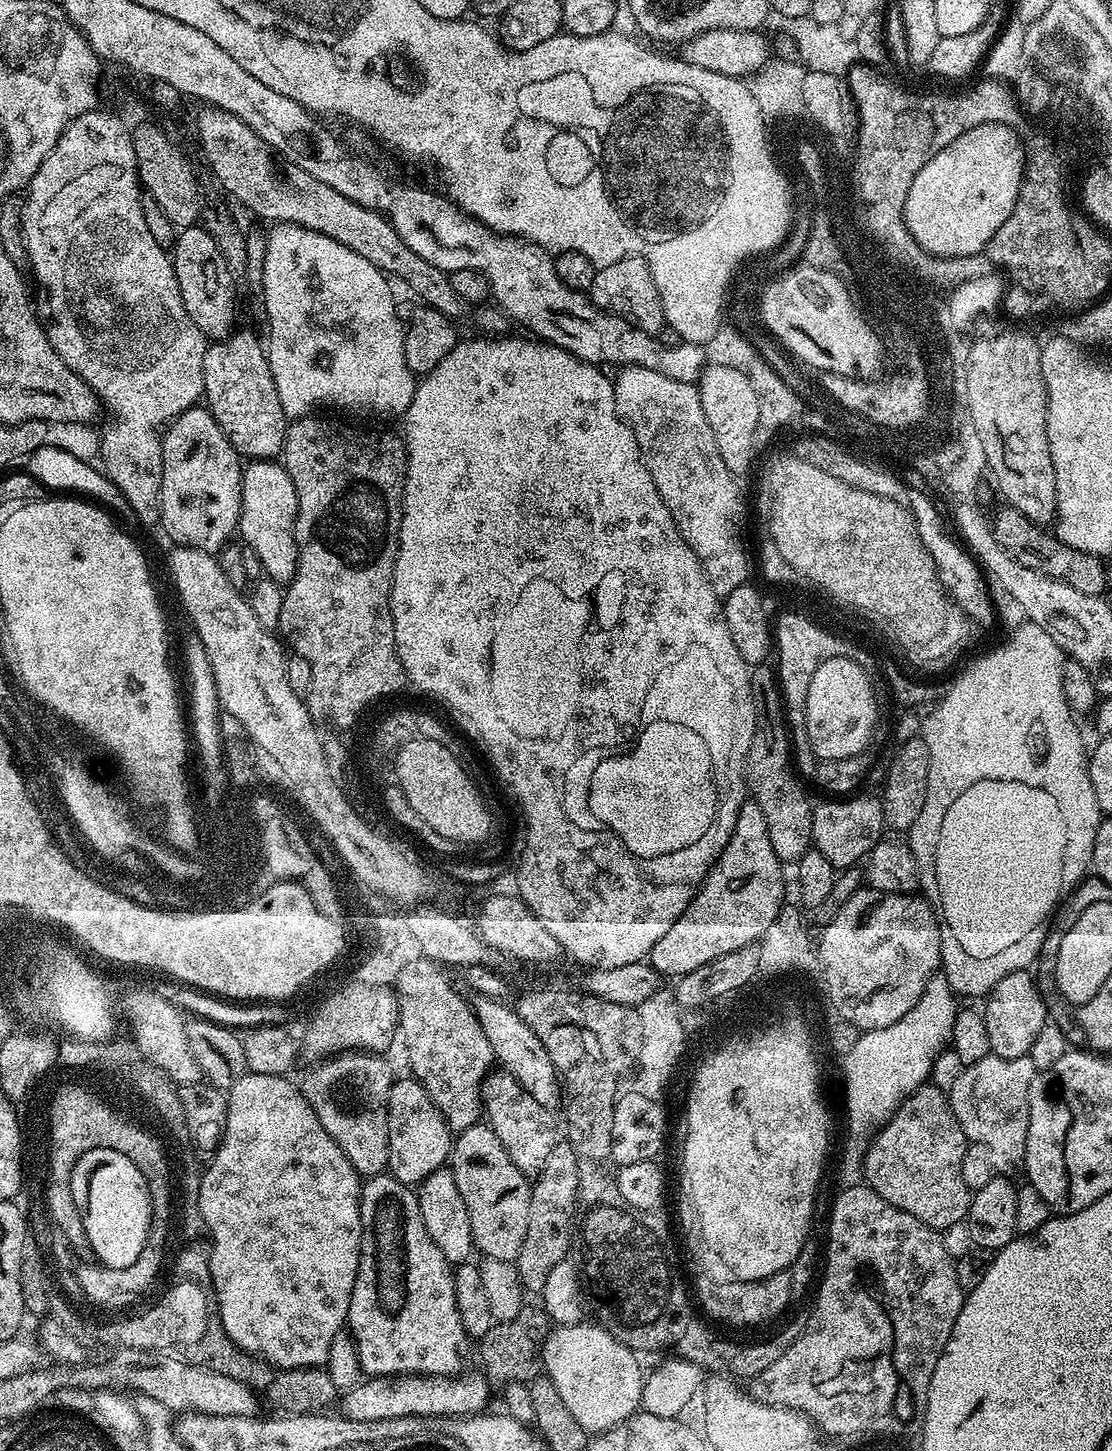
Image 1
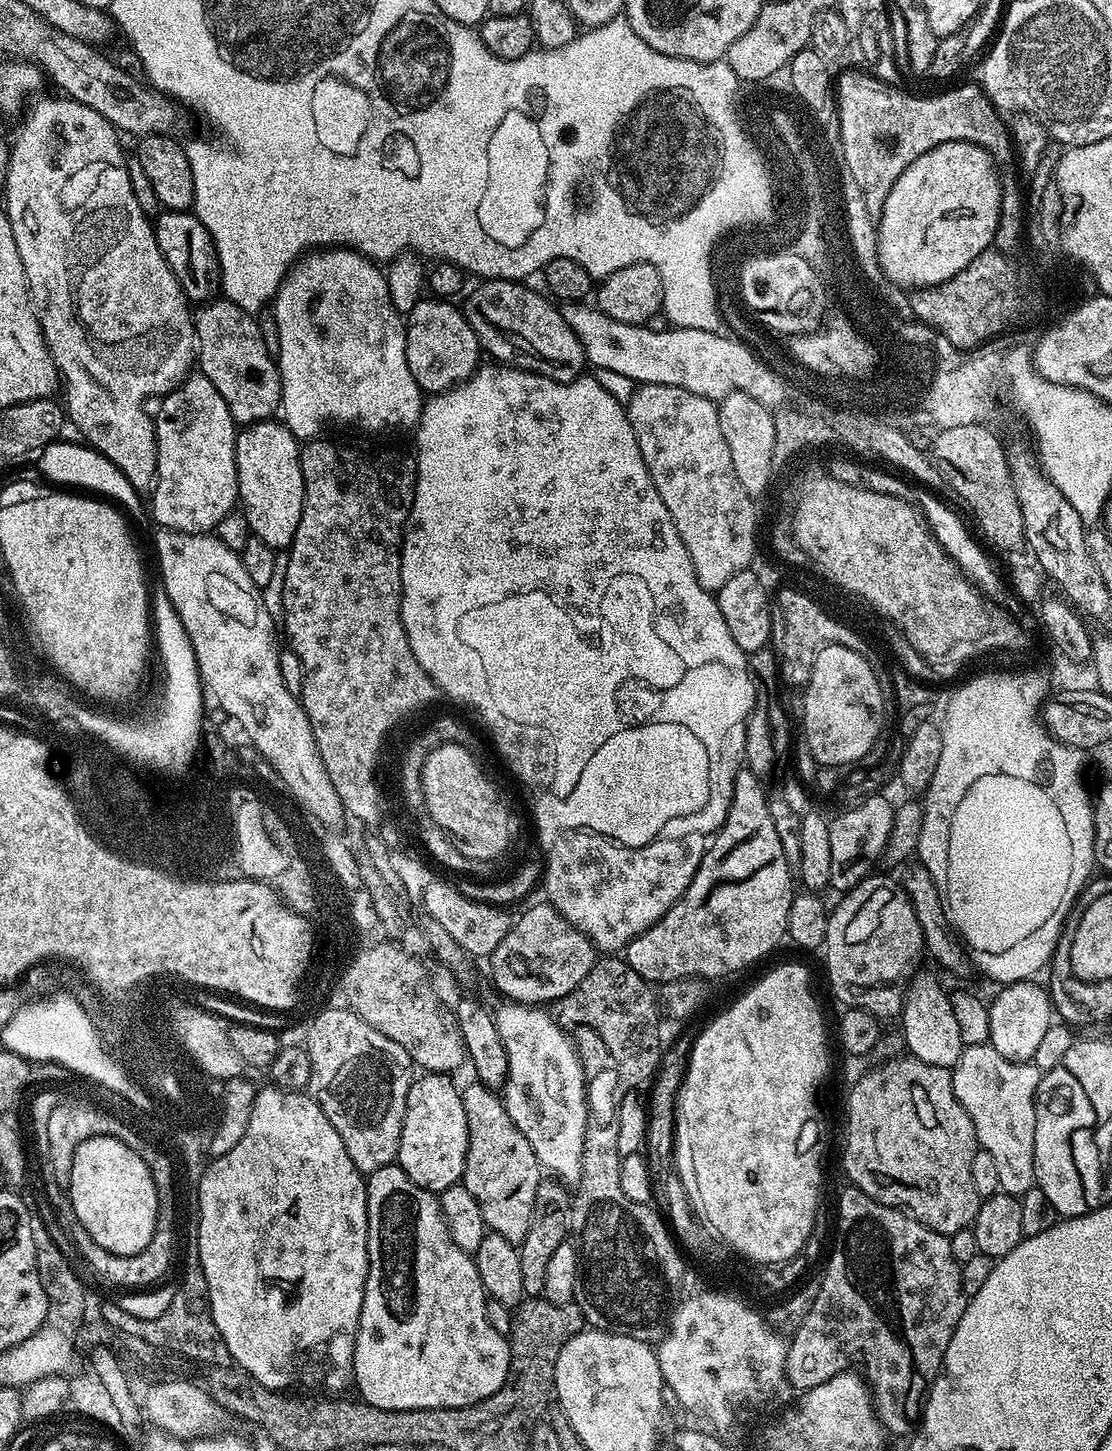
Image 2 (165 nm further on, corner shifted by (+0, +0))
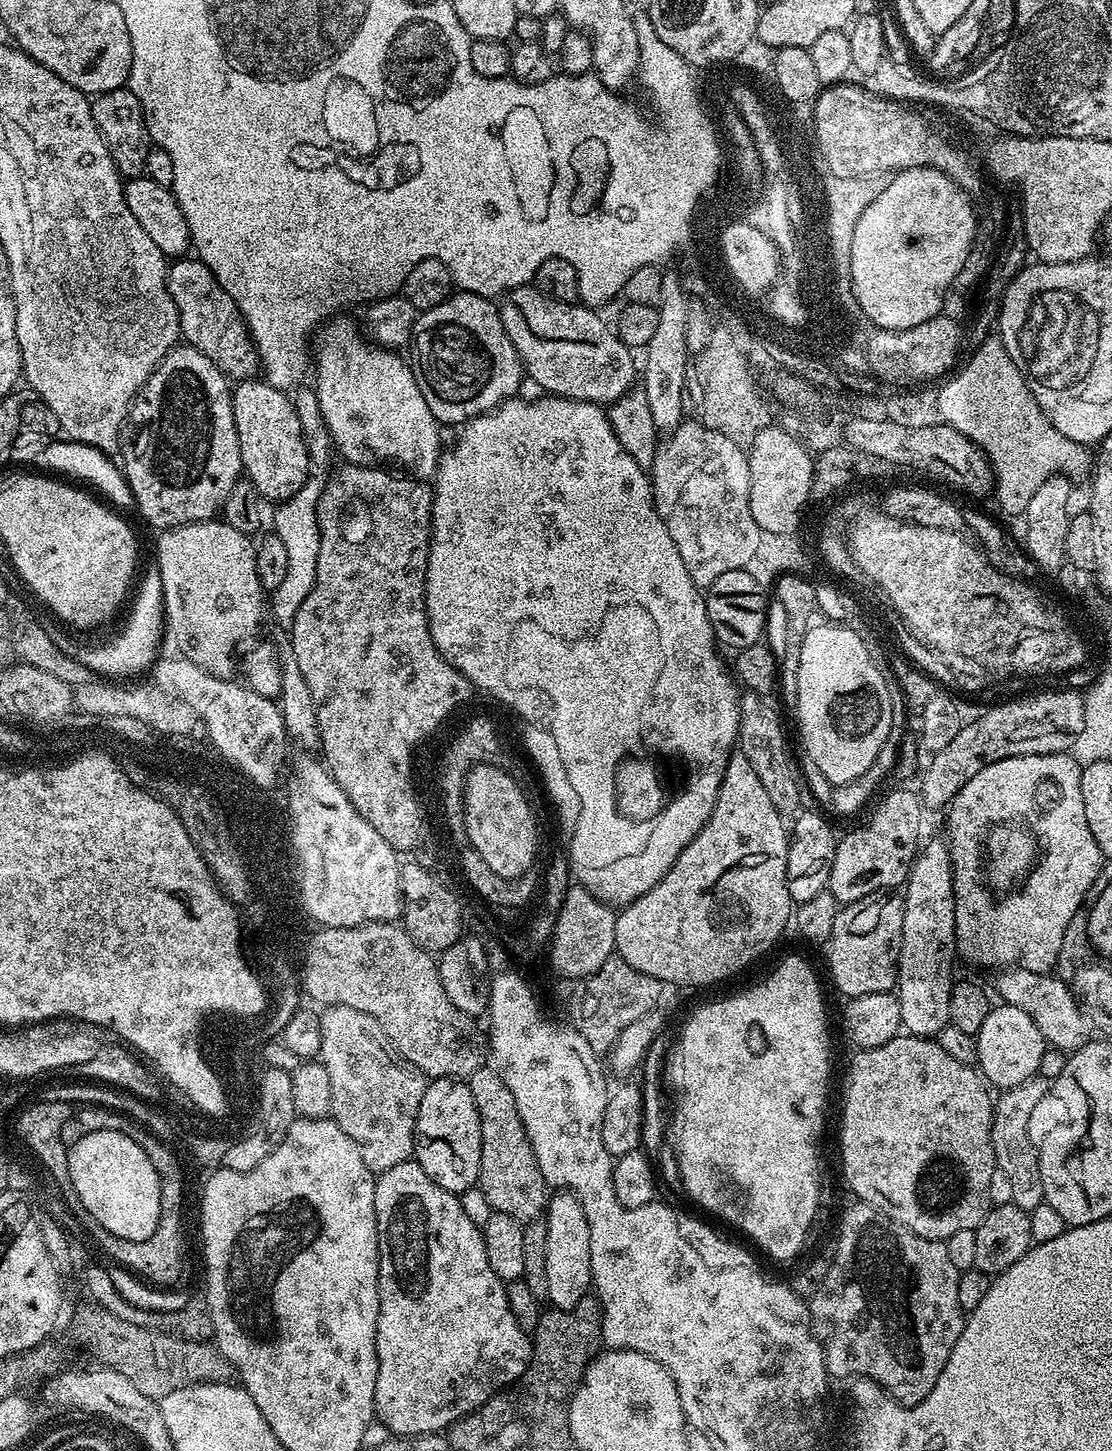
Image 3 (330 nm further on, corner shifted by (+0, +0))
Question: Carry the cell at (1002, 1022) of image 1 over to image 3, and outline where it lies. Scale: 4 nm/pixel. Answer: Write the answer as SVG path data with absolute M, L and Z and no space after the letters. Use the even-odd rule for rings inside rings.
M1003 1002L997 1003L990 1010L990 1014L986 1014L986 1022L982 1022L982 1030L976 1032L974 1039L975 1063L993 1089L1013 1088L1039 1073L1046 1041L1042 1038L1038 1026L1034 1026L1034 1018L1030 1018L1026 1010L1018 1010L1018 1006Z

